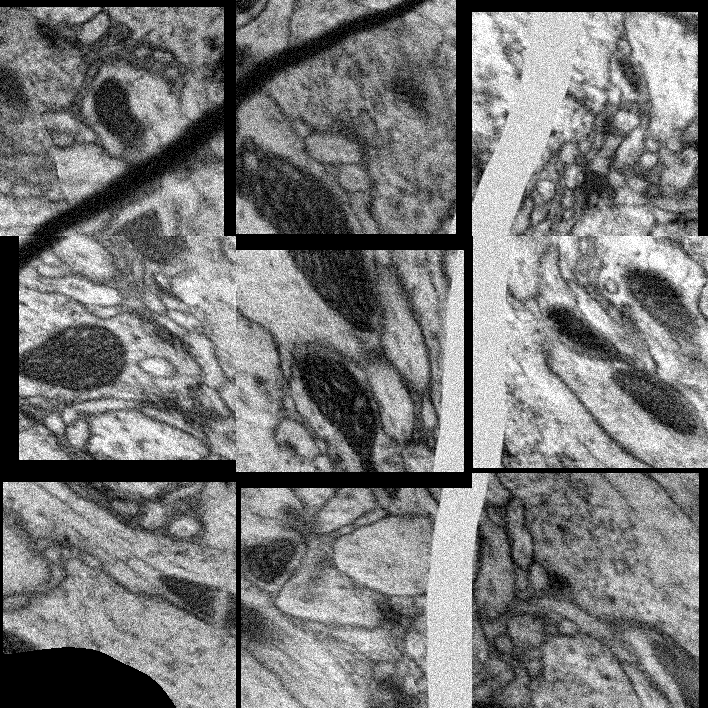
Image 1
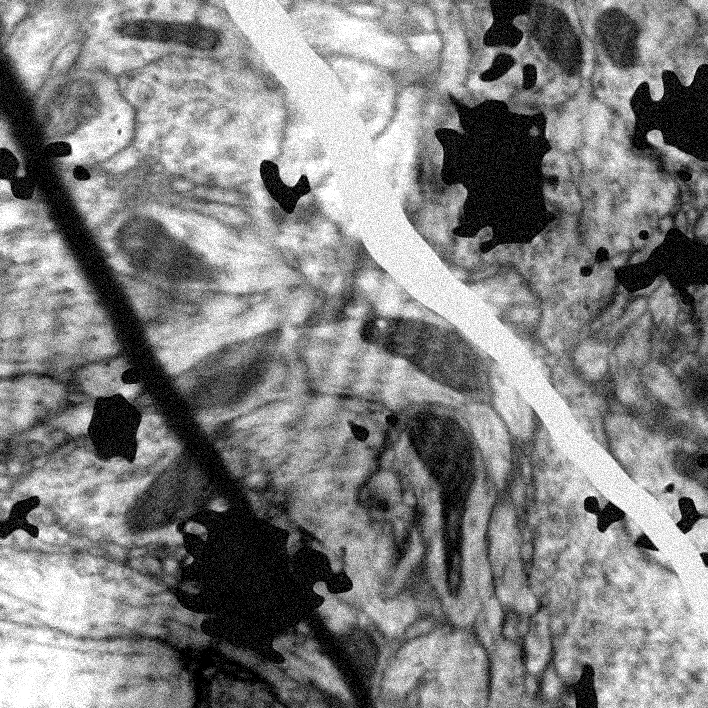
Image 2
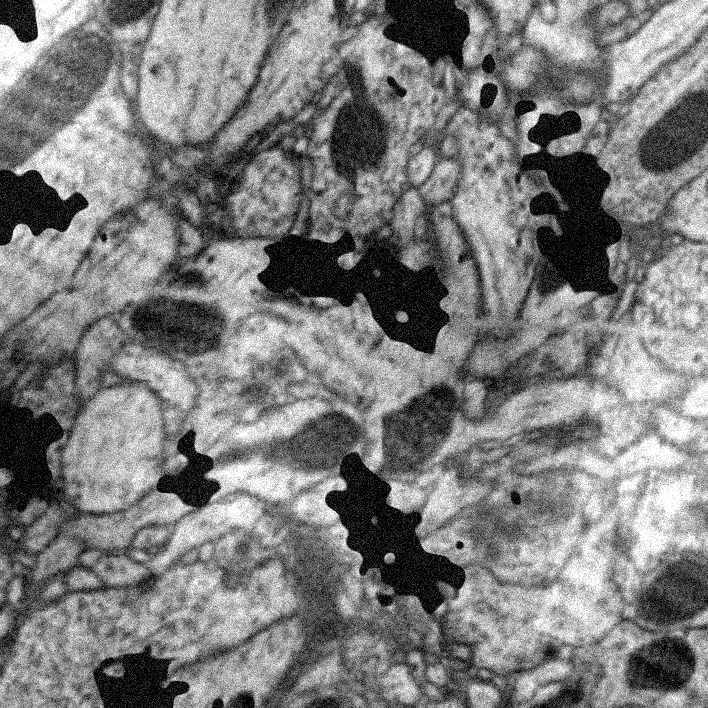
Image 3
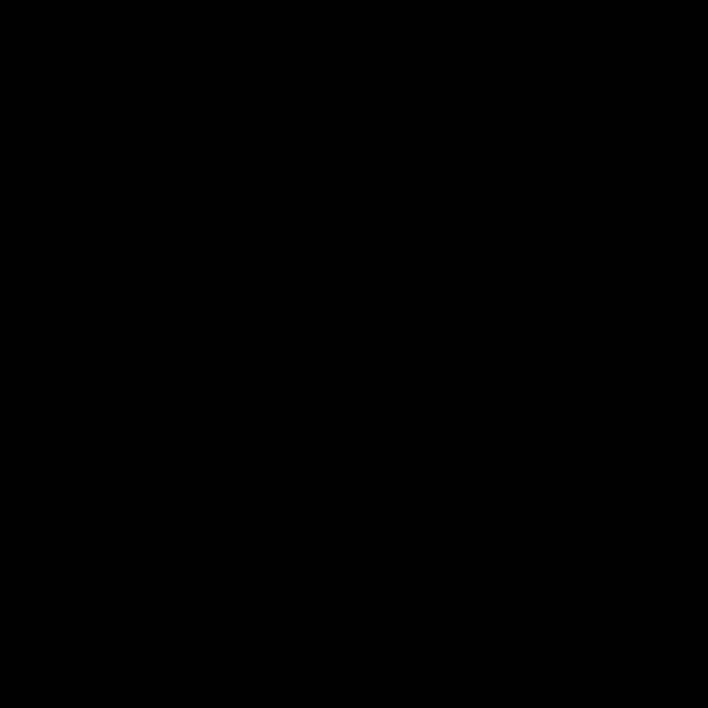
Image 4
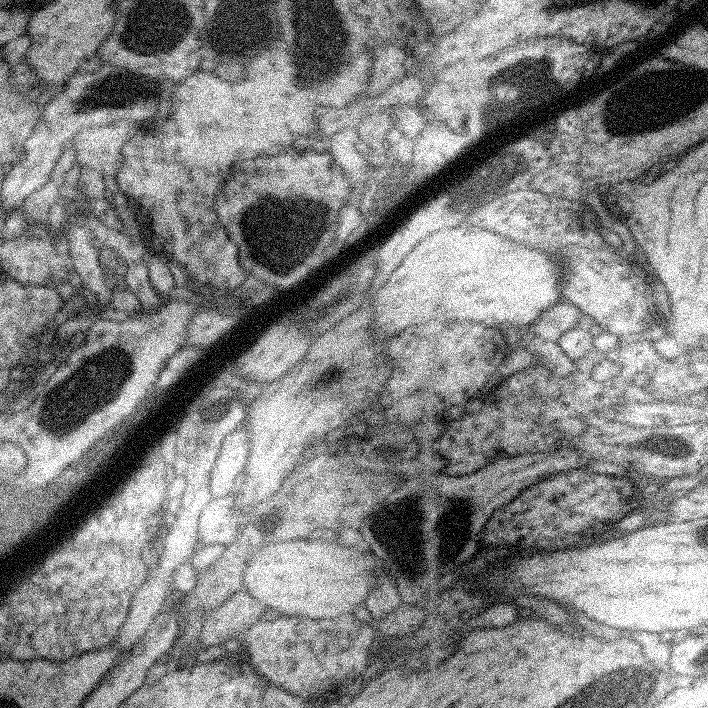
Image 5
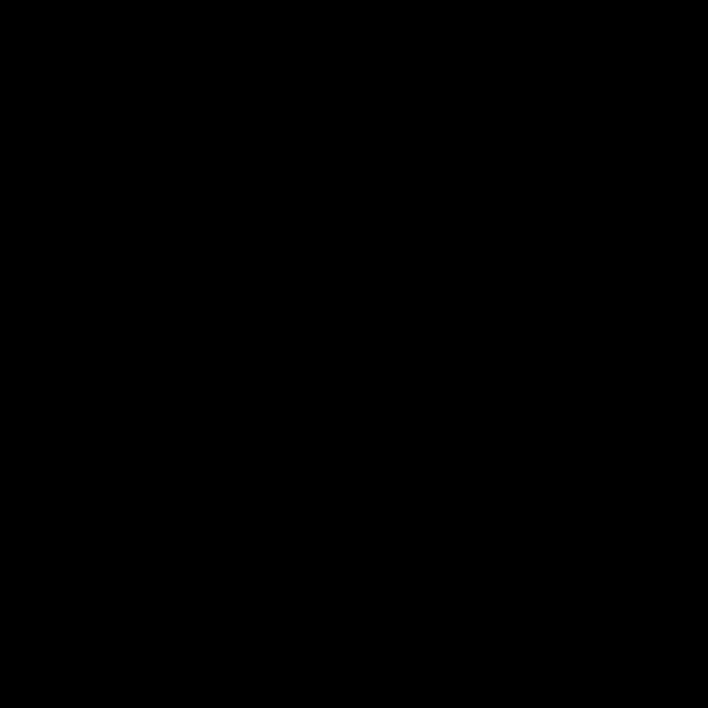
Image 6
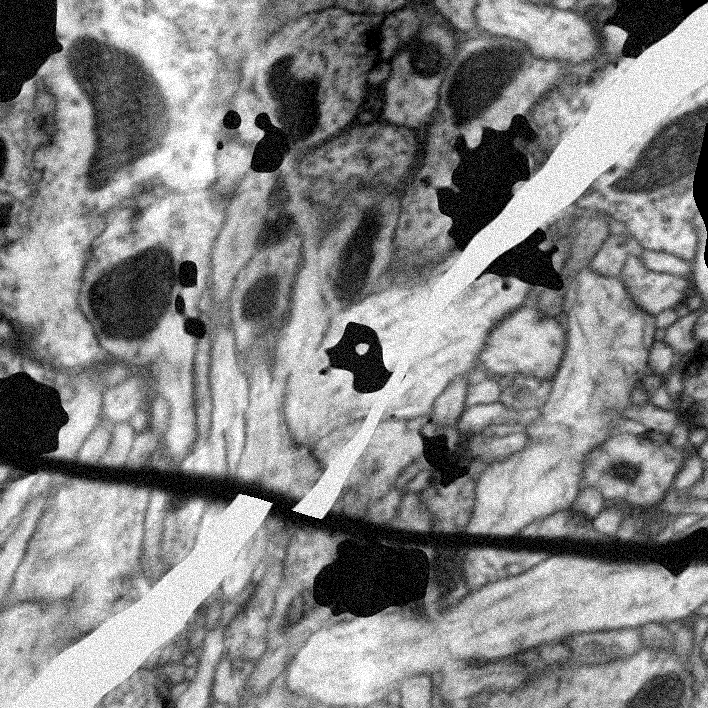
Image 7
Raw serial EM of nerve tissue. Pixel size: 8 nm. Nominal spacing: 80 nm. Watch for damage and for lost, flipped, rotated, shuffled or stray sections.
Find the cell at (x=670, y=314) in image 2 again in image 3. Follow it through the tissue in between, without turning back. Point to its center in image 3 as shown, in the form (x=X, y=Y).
(x=398, y=685)

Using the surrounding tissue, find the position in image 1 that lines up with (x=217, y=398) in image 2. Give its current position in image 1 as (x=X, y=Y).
(x=153, y=240)

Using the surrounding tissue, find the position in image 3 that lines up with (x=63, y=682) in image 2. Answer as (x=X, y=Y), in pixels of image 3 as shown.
(x=229, y=13)

